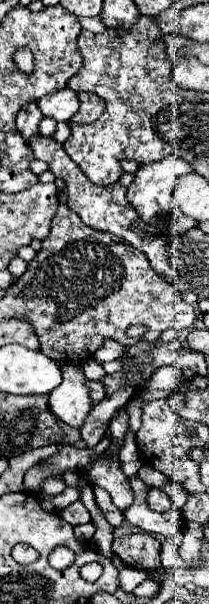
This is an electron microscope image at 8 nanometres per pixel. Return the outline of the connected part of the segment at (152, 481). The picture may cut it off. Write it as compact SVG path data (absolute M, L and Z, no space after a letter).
M140 468L138 470L138 476L148 484L148 486L158 486L158 488L164 488L166 484L170 484L170 478L164 476L162 472L154 470L154 468Z

